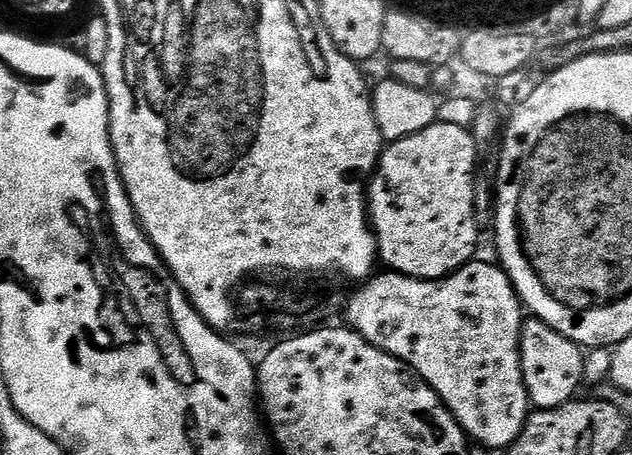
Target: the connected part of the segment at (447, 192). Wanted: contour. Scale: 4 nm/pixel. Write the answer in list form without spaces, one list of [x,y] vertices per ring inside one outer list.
[[[436,120],[432,126],[417,132],[413,136],[405,136],[401,140],[390,143],[379,155],[379,165],[373,171],[369,182],[369,222],[377,243],[377,254],[384,267],[390,268],[396,274],[407,274],[410,278],[445,278],[454,270],[460,270],[476,257],[475,241],[479,238],[480,227],[476,223],[474,210],[475,181],[475,151],[477,145],[472,131],[468,128],[457,128],[457,124],[445,124]]]

